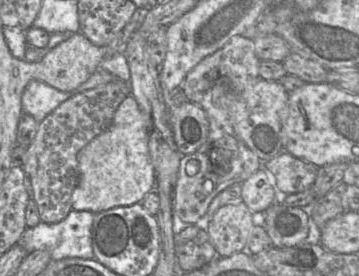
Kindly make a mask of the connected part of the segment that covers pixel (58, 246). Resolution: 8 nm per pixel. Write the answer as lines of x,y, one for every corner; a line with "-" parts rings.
72,209
68,216
58,223
40,221
35,227
27,227
17,244
22,246
28,254
36,250
46,250
52,260
64,258
94,259
91,236
94,216
95,214
90,211

